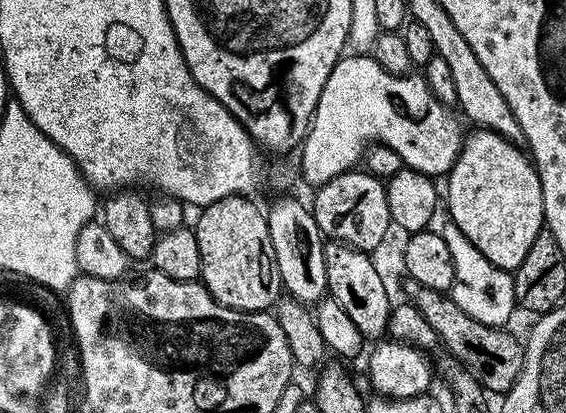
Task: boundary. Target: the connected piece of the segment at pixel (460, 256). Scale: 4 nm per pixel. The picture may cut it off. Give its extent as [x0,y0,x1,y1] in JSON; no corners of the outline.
[441,221,517,328]

